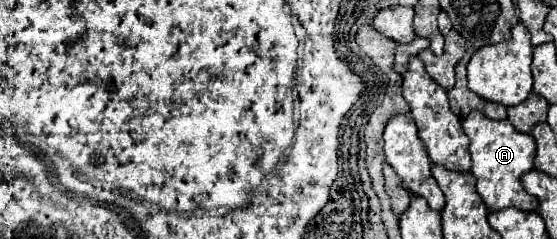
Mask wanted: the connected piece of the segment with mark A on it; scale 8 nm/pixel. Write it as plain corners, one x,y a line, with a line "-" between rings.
472,113
468,119
462,119
462,129
470,139
470,157
472,157
472,173
476,177
476,191
490,211
502,211
506,207
516,207
520,211
538,211
538,199
528,195
522,187
520,177
534,169
536,143
532,135
524,135
506,121
494,121
486,115

